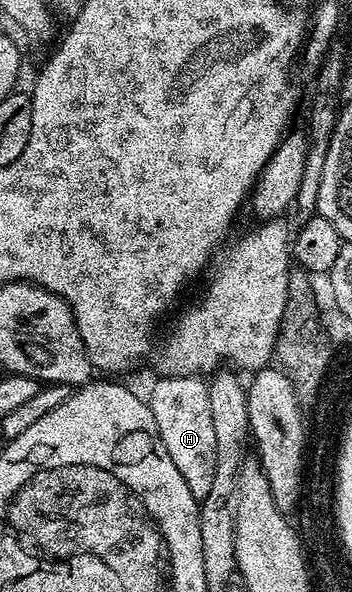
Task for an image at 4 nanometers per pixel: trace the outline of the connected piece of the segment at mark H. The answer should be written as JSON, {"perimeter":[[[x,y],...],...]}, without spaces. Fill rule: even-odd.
{"perimeter":[[[164,374],[161,377],[161,380],[153,386],[152,393],[146,396],[146,403],[154,414],[154,422],[158,426],[162,446],[166,446],[166,454],[170,454],[174,466],[178,466],[178,474],[186,478],[190,494],[194,494],[194,498],[199,502],[206,498],[206,494],[210,494],[210,486],[214,486],[216,469],[214,421],[210,415],[208,386],[200,376]]]}

